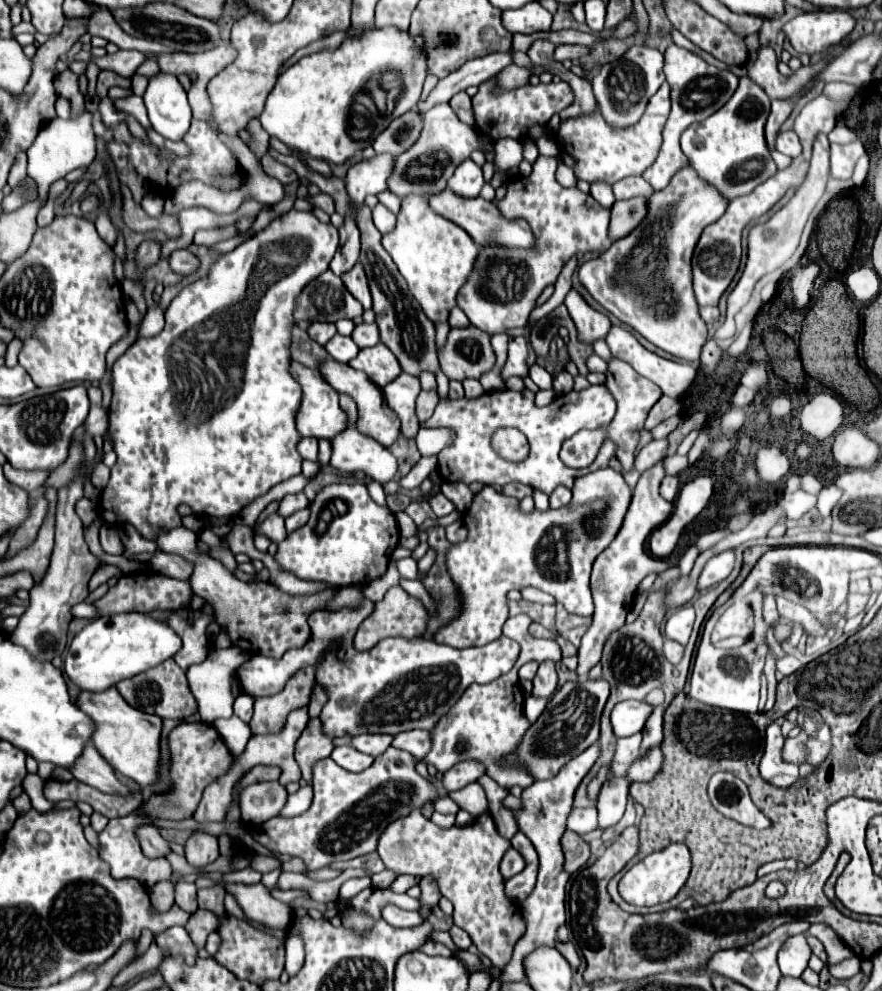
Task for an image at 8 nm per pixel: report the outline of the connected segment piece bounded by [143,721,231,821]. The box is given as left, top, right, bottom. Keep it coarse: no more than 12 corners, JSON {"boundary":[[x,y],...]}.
{"boundary":[[203,721],[169,733],[175,791],[143,805],[153,819],[193,817],[231,753]]}

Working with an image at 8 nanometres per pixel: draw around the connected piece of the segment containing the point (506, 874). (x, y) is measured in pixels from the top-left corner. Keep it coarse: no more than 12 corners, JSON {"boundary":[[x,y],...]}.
{"boundary":[[511,847],[501,861],[503,879],[511,879],[525,867],[521,853]]}

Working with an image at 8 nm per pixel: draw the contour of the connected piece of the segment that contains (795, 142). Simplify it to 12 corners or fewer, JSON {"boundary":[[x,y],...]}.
{"boundary":[[793,131],[779,133],[775,149],[797,157],[801,143]]}

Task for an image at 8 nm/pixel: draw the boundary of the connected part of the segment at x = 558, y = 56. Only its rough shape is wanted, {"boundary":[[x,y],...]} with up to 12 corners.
{"boundary":[[557,45],[553,59],[579,59],[589,49],[581,45]]}

